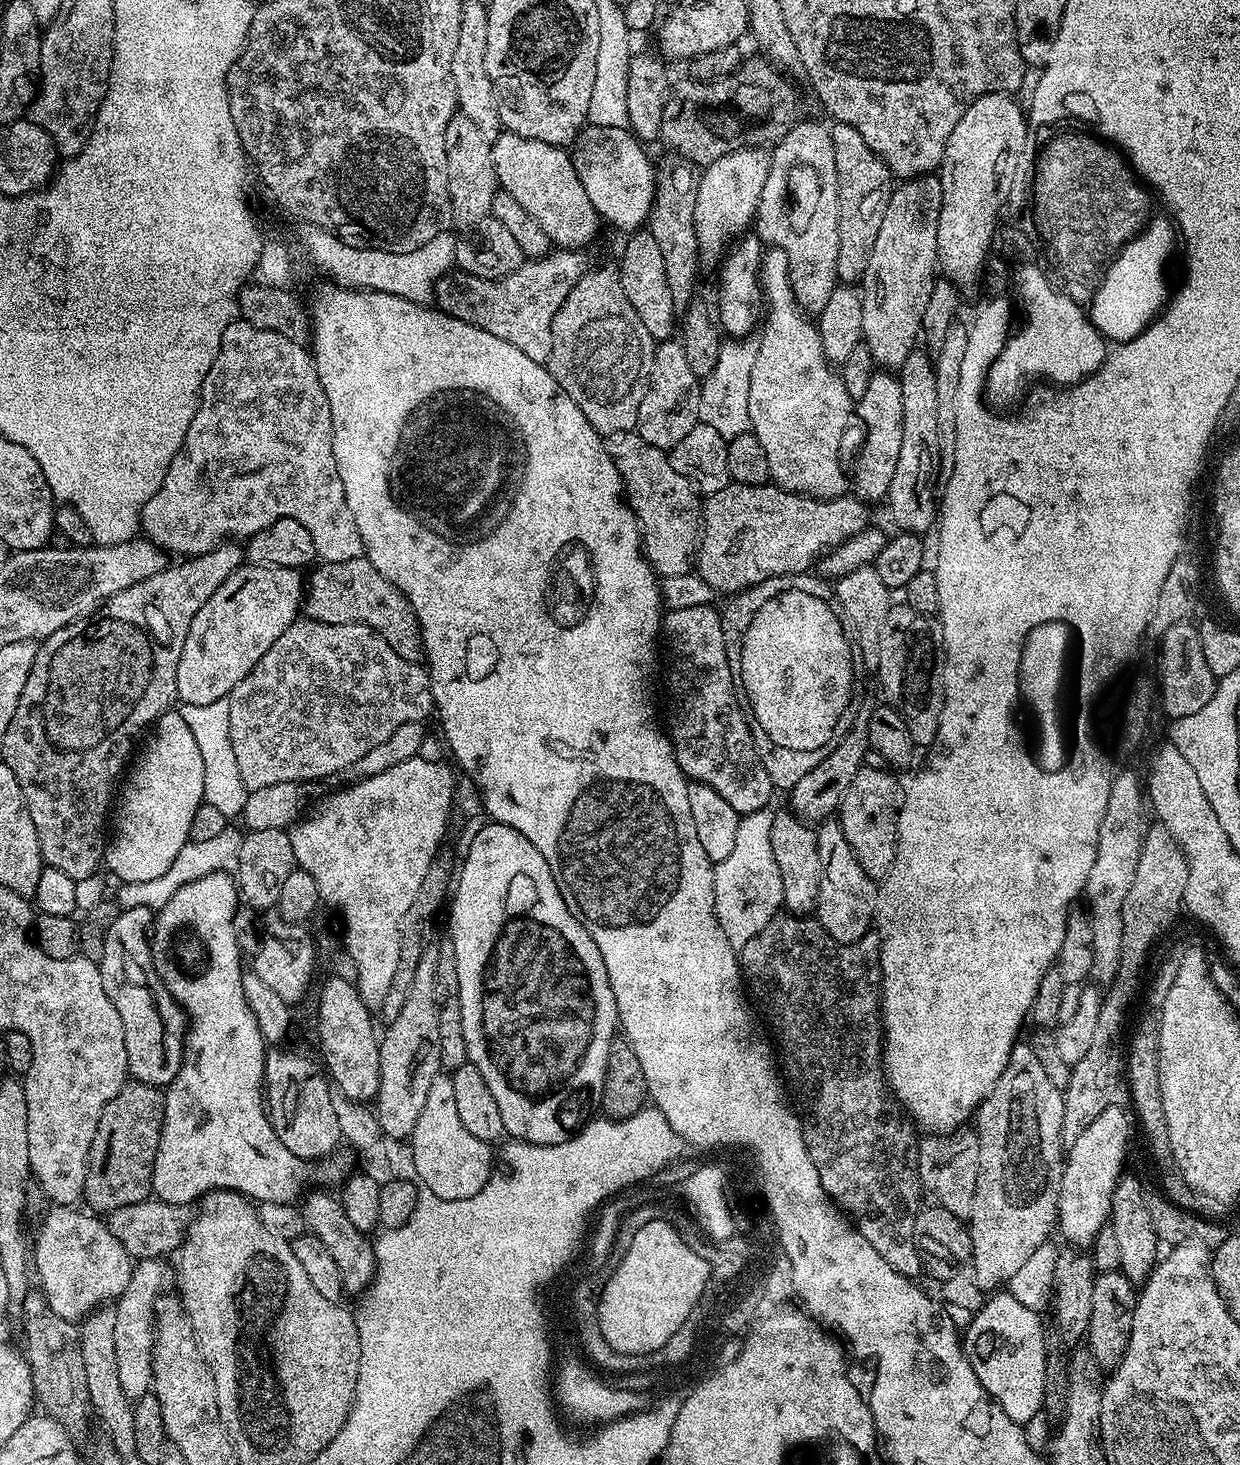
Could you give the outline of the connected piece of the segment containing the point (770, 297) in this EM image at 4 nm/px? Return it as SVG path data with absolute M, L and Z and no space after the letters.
M763 249L759 278L767 308L759 329L754 370L750 370L750 422L766 450L769 477L779 487L816 500L833 500L850 488L840 465L840 443L848 432L848 419L853 419L854 402L822 350L819 327L794 298L786 250Z

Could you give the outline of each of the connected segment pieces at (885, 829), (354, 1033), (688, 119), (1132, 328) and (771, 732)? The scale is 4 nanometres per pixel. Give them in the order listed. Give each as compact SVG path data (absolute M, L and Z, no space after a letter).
M863 767L860 773L850 782L846 794L840 800L838 819L850 850L858 858L862 870L870 874L874 881L885 880L894 866L896 857L896 835L898 834L898 814L904 805L905 785L899 784L891 771L883 767Z
M333 975L327 979L320 988L324 996L316 1000L316 1036L320 1039L327 1079L334 1085L335 1091L341 1092L348 1100L375 1101L380 1085L380 1041L377 1033L372 1033L373 1013L366 1002L362 1002L355 983Z
M745 59L731 76L713 81L687 78L677 88L675 85L664 104L659 139L665 140L677 157L699 166L718 162L718 158L739 148L780 141L797 123L800 96L777 65L759 59Z
M1166 218L1149 221L1144 231L1125 244L1107 274L1096 289L1095 298L1088 306L1089 319L1102 336L1116 344L1130 341L1144 332L1168 298L1166 294L1166 262L1174 248L1176 228Z
M796 586L794 588L782 588L782 594L774 594L774 598L770 598L770 602L766 602L756 611L754 618L746 626L742 638L742 678L738 684L742 689L742 696L747 707L752 711L756 719L755 727L766 730L770 742L781 744L787 752L799 755L822 752L822 748L826 748L832 742L828 734L838 732L842 722L850 722L849 717L854 712L854 707L852 708L852 683L856 680L856 672L852 669L852 656L854 657L854 649L849 644L848 636L844 632L844 621L840 619L840 607L838 606L837 597L830 598L830 594L829 596L818 596L818 594L800 590Z

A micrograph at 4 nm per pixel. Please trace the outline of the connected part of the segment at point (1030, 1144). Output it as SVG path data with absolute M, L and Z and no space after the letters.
M1017 1043L1012 1049L1006 1070L994 1082L990 1094L983 1100L980 1107L974 1112L974 1131L978 1138L978 1178L976 1179L976 1193L974 1194L974 1210L970 1221L970 1231L972 1234L972 1259L970 1261L970 1271L972 1277L978 1282L978 1286L985 1290L996 1290L1001 1286L1007 1285L1014 1274L1018 1274L1019 1268L1026 1263L1026 1258L1038 1250L1038 1246L1049 1243L1051 1232L1055 1233L1058 1228L1056 1215L1058 1214L1058 1194L1060 1193L1060 1183L1064 1173L1064 1162L1066 1159L1065 1149L1060 1142L1062 1134L1062 1110L1064 1109L1064 1094L1057 1086L1046 1078L1046 1070L1042 1070L1042 1062L1038 1062L1038 1054L1031 1043Z

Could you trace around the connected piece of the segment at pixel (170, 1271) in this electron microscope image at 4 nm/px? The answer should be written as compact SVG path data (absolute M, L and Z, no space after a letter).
M164 1258L139 1261L126 1282L126 1290L116 1297L114 1307L114 1351L118 1357L118 1379L122 1394L135 1402L152 1391L152 1351L156 1341L156 1303L174 1284L174 1268Z

